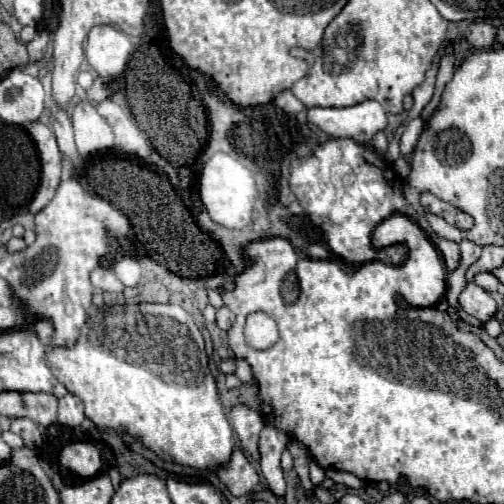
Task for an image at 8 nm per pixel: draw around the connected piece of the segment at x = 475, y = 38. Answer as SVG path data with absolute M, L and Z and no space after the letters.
M472 23L466 29L466 39L476 47L476 49L486 49L494 43L496 39L496 27L490 23Z

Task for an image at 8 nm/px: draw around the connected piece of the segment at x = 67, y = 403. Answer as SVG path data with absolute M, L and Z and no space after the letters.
M68 393L58 399L58 421L68 427L78 427L84 421L84 403Z

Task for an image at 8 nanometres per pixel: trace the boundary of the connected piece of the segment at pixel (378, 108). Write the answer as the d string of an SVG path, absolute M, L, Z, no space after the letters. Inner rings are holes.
M372 99L352 107L312 107L308 109L308 119L328 135L354 139L360 145L368 145L388 125L382 105Z

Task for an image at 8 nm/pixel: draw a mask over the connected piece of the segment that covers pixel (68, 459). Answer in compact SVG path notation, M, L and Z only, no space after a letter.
M89 442L72 443L62 449L60 465L76 475L96 475L100 469L100 451Z

